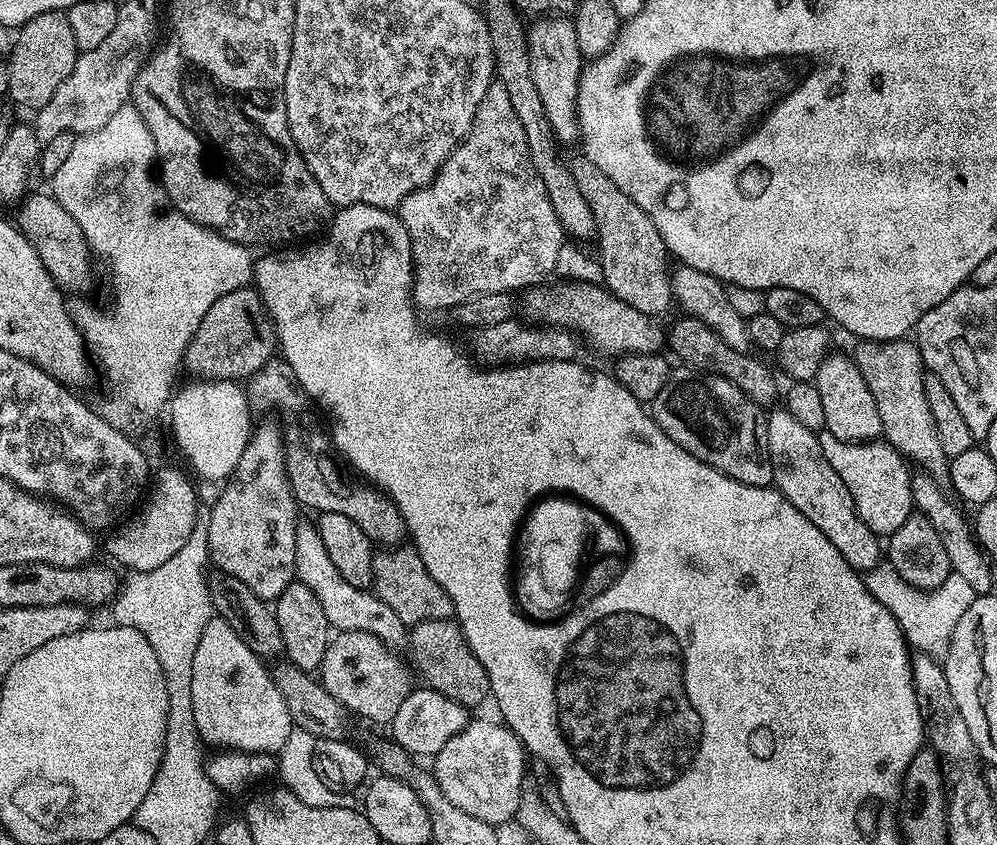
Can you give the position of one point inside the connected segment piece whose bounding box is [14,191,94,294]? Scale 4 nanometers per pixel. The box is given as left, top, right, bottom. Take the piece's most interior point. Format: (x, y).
(57, 239)

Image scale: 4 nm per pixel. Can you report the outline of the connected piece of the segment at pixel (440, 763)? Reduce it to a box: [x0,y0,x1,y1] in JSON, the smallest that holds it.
[434,719,526,826]

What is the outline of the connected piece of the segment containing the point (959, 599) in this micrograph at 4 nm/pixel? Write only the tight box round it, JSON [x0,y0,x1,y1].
[864,562,978,662]

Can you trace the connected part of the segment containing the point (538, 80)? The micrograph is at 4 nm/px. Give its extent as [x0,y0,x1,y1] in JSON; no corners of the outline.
[527,18,582,145]

